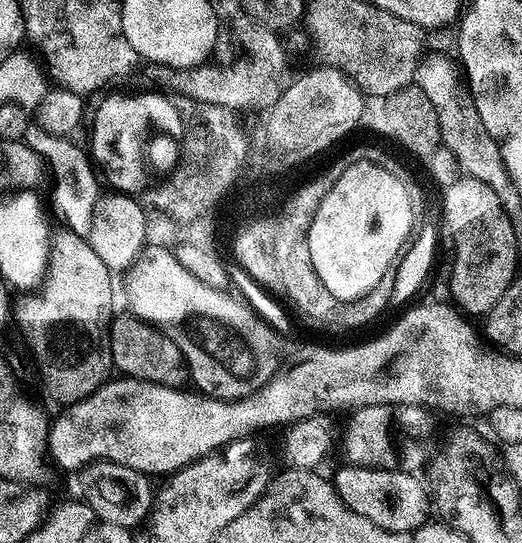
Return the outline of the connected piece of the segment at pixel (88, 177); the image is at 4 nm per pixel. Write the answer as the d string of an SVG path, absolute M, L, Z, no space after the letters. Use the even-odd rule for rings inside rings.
M30 124L24 135L24 143L34 153L38 153L40 158L44 160L45 165L50 173L50 180L54 182L52 188L52 198L54 206L62 216L69 231L78 234L80 237L87 237L90 230L91 215L94 210L94 202L101 195L100 178L91 160L91 157L76 144L70 142L67 137L50 135L50 133L42 130L37 124Z

